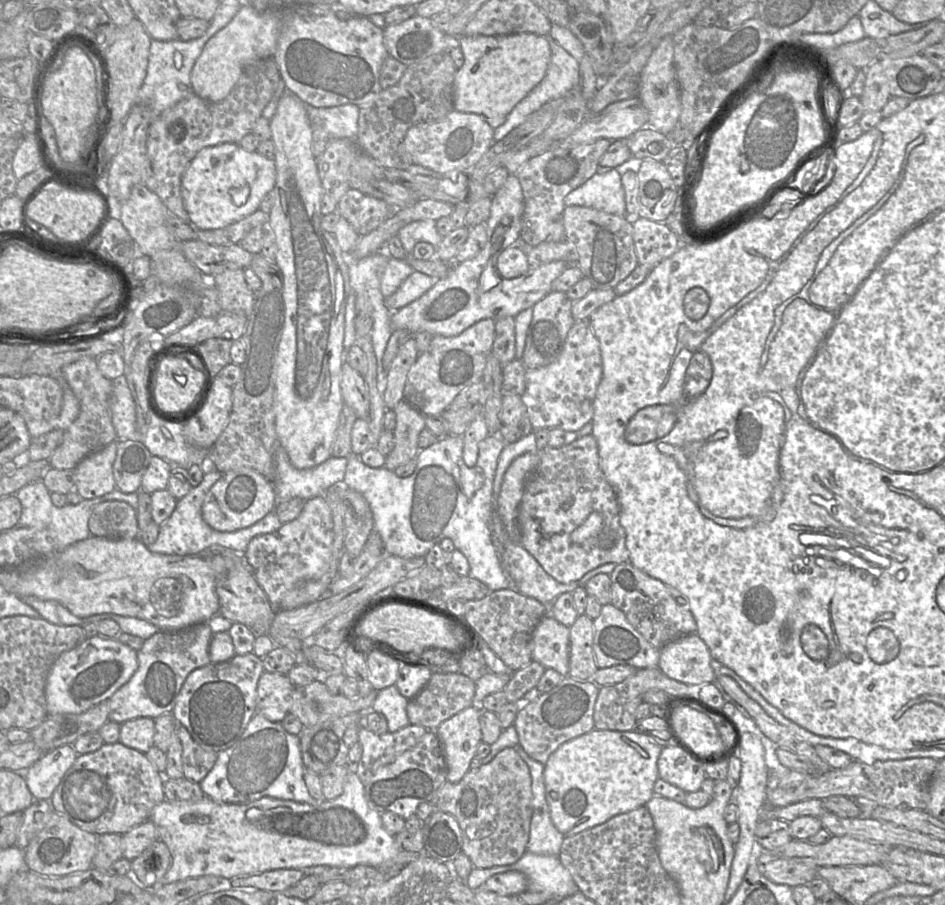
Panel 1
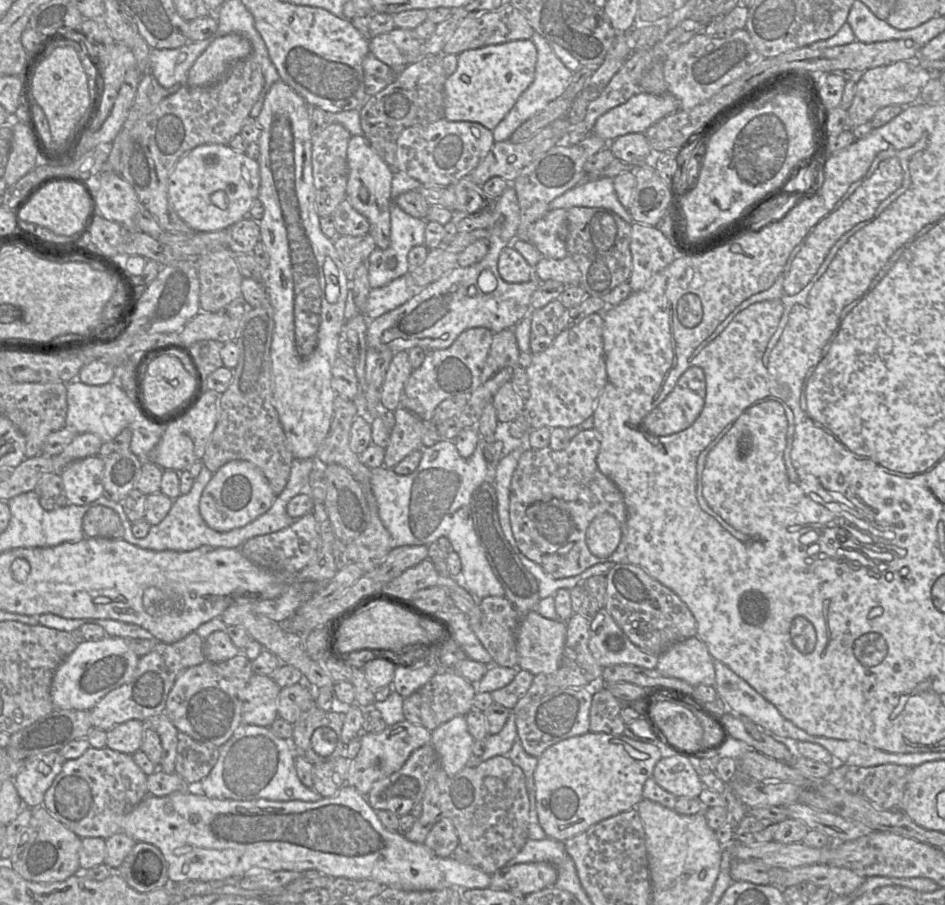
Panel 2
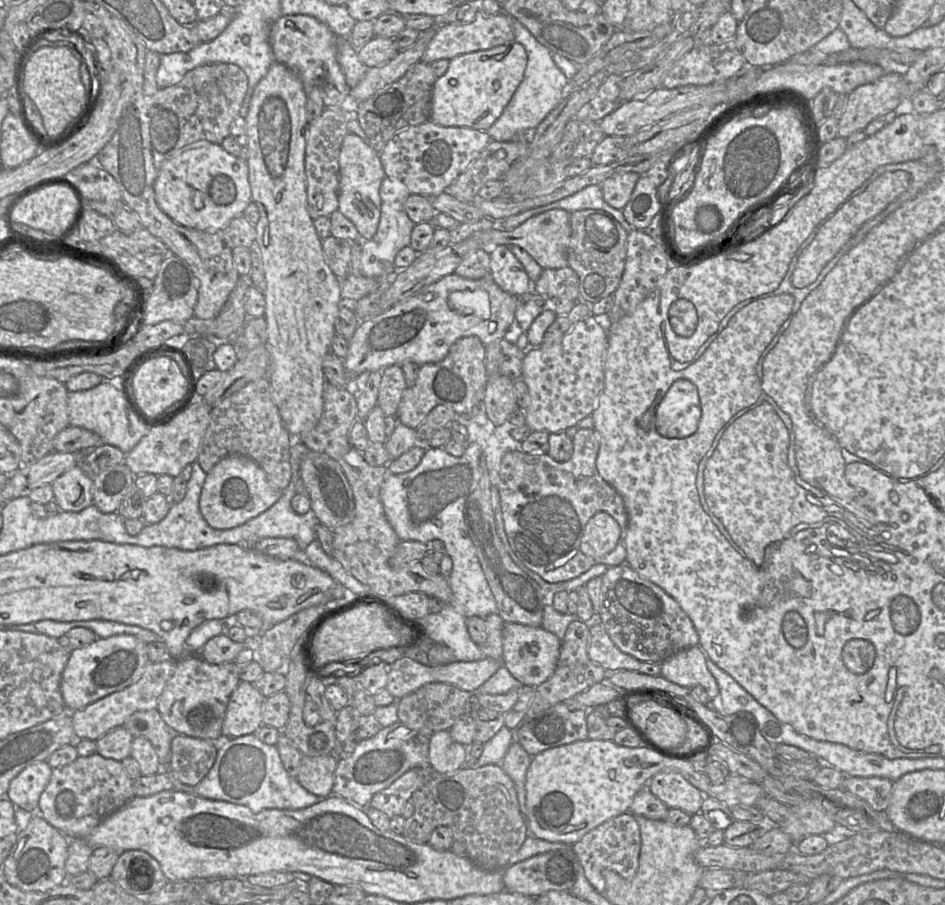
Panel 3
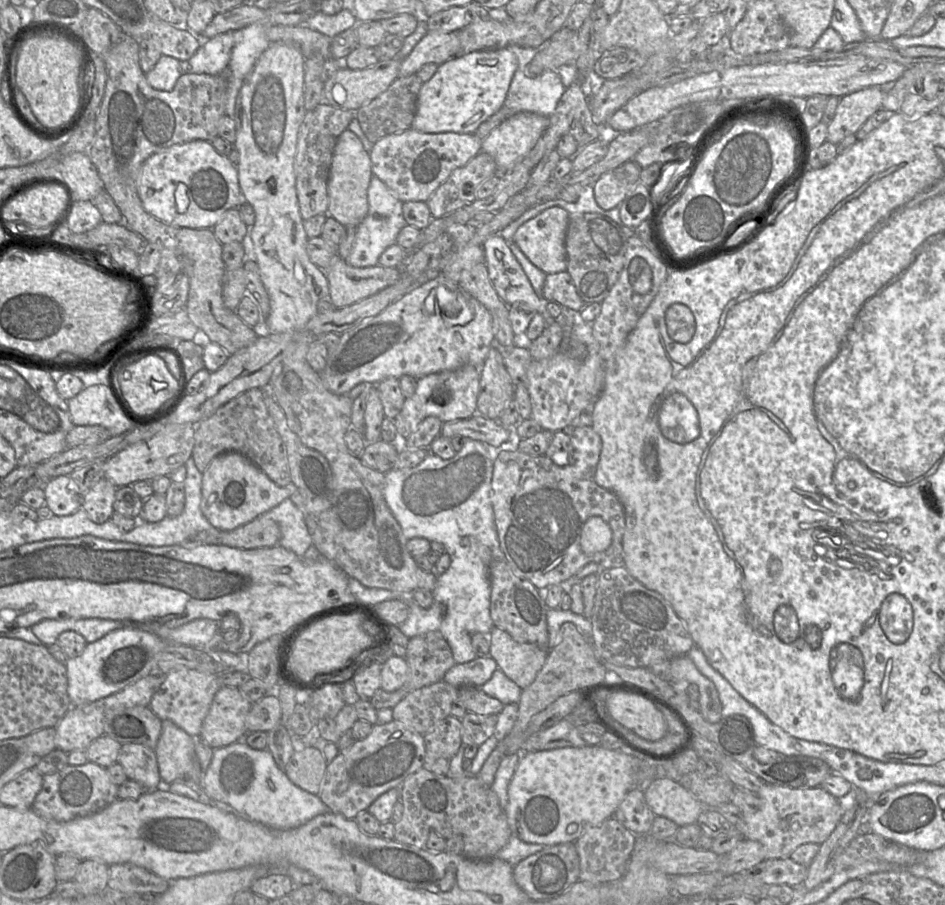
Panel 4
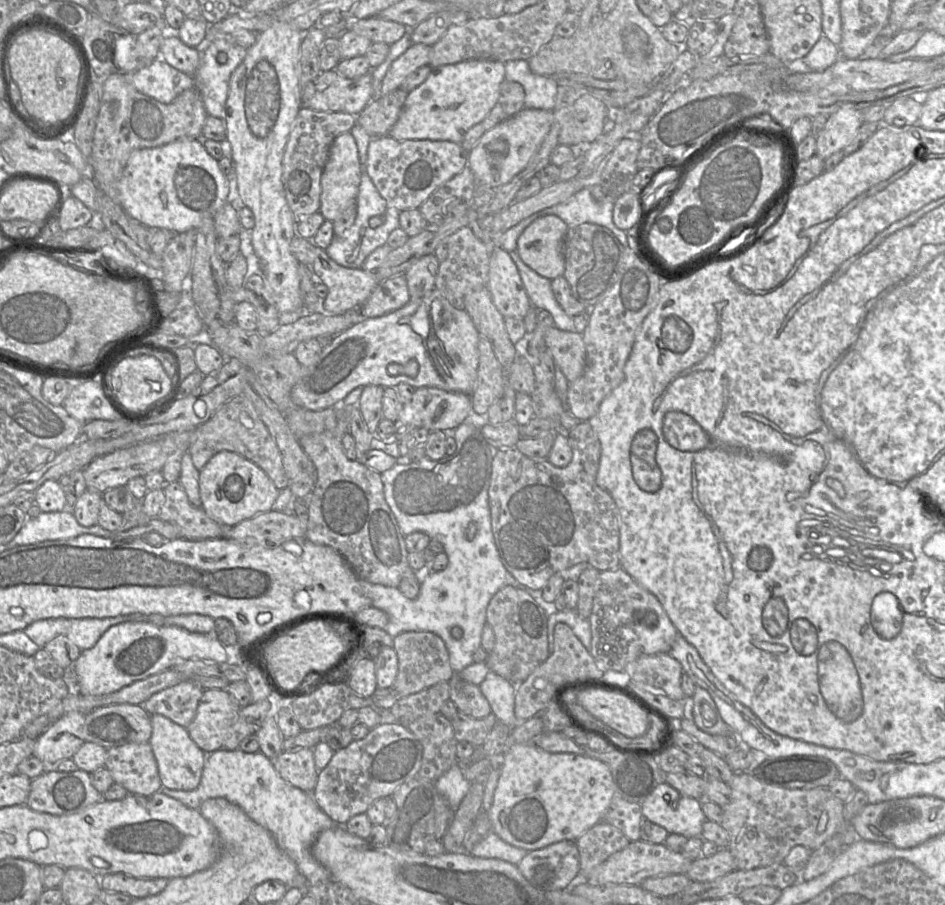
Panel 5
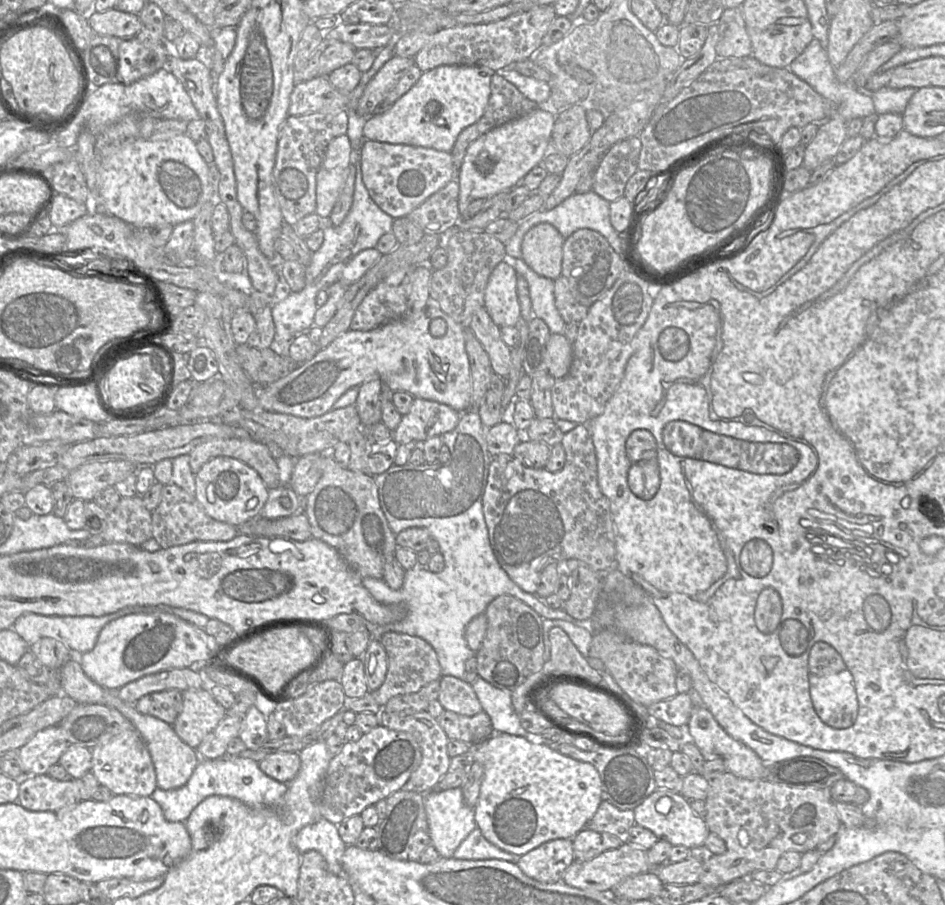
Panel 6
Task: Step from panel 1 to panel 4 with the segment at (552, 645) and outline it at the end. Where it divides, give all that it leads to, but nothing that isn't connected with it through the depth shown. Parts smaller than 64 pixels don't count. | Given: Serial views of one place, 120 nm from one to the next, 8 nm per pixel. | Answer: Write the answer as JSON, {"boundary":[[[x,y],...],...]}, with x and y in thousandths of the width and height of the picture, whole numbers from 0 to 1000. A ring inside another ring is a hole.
{"boundary":[[[522,693],[519,698],[519,719],[529,740],[550,760],[561,758],[575,737],[582,717],[563,710],[549,710],[537,698]]]}

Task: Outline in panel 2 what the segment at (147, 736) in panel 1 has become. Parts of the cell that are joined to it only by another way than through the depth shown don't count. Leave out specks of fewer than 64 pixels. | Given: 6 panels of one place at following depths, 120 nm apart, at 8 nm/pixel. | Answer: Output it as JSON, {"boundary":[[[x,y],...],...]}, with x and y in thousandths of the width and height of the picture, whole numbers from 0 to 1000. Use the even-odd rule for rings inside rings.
{"boundary":[[[140,794],[125,800],[113,808],[112,825],[141,834],[149,828],[153,797]]]}

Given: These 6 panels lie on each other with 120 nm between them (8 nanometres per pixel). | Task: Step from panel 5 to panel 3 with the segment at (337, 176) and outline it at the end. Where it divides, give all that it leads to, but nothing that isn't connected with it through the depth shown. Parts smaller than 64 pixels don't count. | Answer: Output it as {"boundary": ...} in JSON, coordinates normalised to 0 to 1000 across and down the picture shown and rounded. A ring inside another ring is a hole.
{"boundary":[[[367,147],[360,166],[359,186],[358,232],[376,249],[383,266],[392,265],[400,252],[403,231],[401,210],[408,196],[401,169],[377,148]]]}

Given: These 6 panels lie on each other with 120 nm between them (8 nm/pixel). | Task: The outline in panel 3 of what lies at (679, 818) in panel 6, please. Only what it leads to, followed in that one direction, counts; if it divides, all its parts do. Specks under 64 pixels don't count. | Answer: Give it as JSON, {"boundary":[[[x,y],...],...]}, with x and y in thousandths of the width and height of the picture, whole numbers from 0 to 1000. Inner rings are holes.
{"boundary":[[[699,852],[686,863],[689,875],[707,893],[720,894],[729,901],[741,897],[744,875],[715,852]]]}

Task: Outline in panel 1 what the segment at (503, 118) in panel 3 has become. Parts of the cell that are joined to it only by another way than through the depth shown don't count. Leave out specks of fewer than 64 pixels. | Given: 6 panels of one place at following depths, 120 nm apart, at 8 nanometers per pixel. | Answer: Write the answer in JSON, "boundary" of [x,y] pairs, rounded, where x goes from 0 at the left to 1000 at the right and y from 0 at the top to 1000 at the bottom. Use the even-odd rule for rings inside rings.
{"boundary":[[[582,38],[578,41],[583,53],[583,66],[574,90],[563,98],[560,104],[551,110],[540,124],[535,134],[523,143],[523,157],[531,155],[543,143],[552,137],[562,126],[570,122],[576,115],[607,103],[613,93],[613,69],[596,54]]]}

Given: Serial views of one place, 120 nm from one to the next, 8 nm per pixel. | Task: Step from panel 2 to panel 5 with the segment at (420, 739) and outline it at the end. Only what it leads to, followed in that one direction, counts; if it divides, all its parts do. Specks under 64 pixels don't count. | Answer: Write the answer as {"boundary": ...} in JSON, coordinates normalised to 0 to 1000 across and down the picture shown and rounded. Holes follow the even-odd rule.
{"boundary":[[[404,798],[392,806],[384,817],[375,818],[353,832],[346,846],[337,854],[335,866],[330,875],[332,885],[358,913],[364,913],[374,902],[387,898],[397,884],[414,881],[424,866],[439,860],[447,844],[447,835],[447,822],[429,801]]]}

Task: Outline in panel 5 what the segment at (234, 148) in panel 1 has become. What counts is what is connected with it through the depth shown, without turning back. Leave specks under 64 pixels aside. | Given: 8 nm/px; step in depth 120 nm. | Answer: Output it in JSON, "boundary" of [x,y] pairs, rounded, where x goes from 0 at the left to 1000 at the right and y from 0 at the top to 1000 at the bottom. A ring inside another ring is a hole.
{"boundary":[[[190,152],[171,161],[142,166],[125,201],[125,213],[130,232],[153,251],[194,257],[208,253],[216,242],[225,240],[241,223],[243,199],[218,167],[214,152]]]}

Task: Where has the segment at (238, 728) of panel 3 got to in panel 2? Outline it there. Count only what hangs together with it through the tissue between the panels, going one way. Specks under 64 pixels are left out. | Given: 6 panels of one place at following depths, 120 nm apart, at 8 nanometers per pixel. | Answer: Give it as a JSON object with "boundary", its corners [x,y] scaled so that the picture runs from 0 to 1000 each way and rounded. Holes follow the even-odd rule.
{"boundary":[[[267,746],[255,764],[256,800],[286,803],[294,793],[297,761],[285,747]]]}

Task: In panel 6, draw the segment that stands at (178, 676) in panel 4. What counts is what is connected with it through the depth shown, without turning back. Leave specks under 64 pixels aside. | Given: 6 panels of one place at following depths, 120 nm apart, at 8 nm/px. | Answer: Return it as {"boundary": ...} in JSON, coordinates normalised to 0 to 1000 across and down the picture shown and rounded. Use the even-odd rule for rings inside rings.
{"boundary":[[[188,762],[162,765],[149,770],[142,780],[150,789],[163,791],[183,801],[193,785],[193,765]]]}

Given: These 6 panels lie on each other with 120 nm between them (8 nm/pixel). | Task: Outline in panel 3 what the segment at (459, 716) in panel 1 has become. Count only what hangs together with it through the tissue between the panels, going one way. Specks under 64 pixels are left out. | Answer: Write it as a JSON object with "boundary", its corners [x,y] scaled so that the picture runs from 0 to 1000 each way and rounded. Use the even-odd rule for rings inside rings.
{"boundary":[[[468,807],[455,814],[454,845],[468,855],[486,852],[493,840],[494,825],[481,820],[475,807]]]}

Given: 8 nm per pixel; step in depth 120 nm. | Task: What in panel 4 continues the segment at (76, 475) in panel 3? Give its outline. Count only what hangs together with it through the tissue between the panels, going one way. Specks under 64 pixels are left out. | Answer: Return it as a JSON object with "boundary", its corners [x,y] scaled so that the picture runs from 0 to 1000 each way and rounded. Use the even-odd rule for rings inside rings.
{"boundary":[[[63,525],[60,526],[52,531],[50,531],[48,535],[39,535],[39,536],[46,536],[47,545],[48,545],[48,557],[51,559],[51,561],[56,566],[57,569],[60,570],[70,570],[74,569],[78,566],[80,566],[86,559],[87,559],[87,549],[84,546],[81,546],[79,543],[76,541],[76,534],[73,525]]]}

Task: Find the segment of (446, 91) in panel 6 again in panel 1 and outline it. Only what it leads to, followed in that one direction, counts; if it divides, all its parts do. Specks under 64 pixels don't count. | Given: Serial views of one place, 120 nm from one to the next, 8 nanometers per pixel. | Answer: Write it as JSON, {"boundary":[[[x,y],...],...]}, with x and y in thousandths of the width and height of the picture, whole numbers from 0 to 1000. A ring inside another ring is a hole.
{"boundary":[[[549,36],[534,40],[486,41],[491,72],[480,86],[480,122],[511,129],[522,141],[530,139],[543,119],[577,85],[583,53],[576,40]]]}

